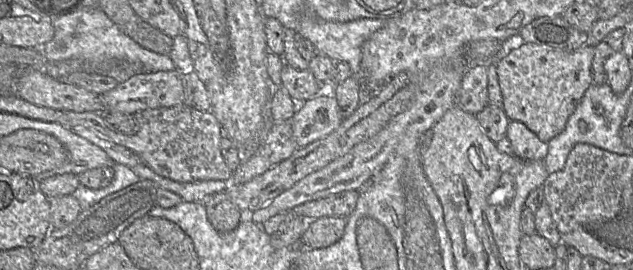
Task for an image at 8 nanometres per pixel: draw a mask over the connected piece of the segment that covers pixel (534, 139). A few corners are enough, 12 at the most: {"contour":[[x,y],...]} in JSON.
{"contour":[[510,120],[506,130],[513,154],[544,160],[548,144],[524,123]]}

